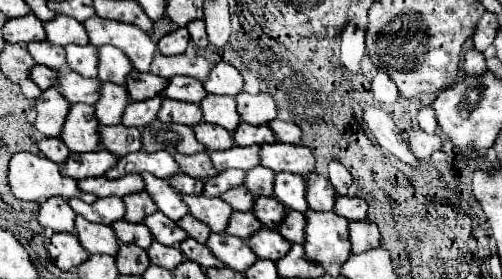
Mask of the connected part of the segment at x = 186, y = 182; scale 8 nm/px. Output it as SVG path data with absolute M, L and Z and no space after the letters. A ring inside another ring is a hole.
M182 172L170 176L168 182L170 182L170 186L174 186L174 190L180 192L180 194L200 194L200 192L202 192L202 184L204 184L202 180L194 180L194 178L190 178L190 176L182 174Z

